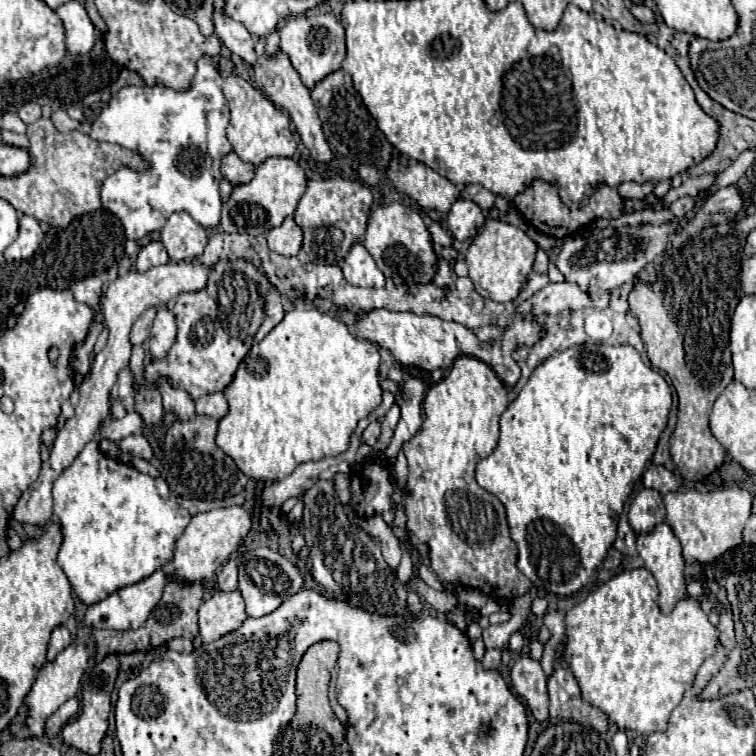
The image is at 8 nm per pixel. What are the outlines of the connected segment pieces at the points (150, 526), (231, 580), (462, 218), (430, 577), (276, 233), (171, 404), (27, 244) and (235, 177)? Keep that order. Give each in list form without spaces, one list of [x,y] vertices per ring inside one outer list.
[[[89,441],[77,459],[53,483],[53,519],[63,527],[63,545],[57,563],[65,571],[75,595],[85,605],[95,605],[121,587],[147,579],[155,569],[173,559],[175,541],[191,521],[163,477],[151,477],[135,467],[119,463],[99,451],[97,441]]]
[[[229,559],[217,573],[217,585],[221,591],[235,591],[237,589],[237,563]]]
[[[457,199],[445,217],[445,227],[457,241],[473,239],[481,231],[483,223],[483,211],[469,199]]]
[[[419,563],[417,566],[418,574],[420,578],[425,581],[431,588],[435,590],[442,590],[442,583],[436,578],[435,574],[431,570],[427,570],[427,566]]]
[[[287,217],[283,221],[283,225],[271,229],[267,233],[269,249],[279,253],[279,255],[297,255],[299,249],[301,249],[301,239],[303,239],[303,233],[295,225],[293,217]]]
[[[167,377],[159,379],[159,391],[163,395],[163,407],[165,411],[171,411],[177,419],[191,419],[195,415],[193,399],[187,391],[181,391],[179,387],[173,387]]]
[[[21,215],[19,217],[19,237],[5,249],[7,261],[23,261],[29,259],[43,241],[43,231],[35,217]]]
[[[231,151],[221,159],[221,173],[231,185],[239,185],[239,183],[247,183],[253,179],[255,165],[239,159],[239,155]]]

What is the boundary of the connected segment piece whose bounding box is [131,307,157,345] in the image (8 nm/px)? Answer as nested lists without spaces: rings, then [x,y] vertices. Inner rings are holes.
[[[149,307],[149,309],[145,309],[145,311],[139,315],[139,319],[135,321],[135,325],[133,325],[133,329],[131,329],[131,343],[133,343],[133,345],[143,343],[143,341],[149,337],[151,323],[153,323],[153,319],[155,319],[155,313],[157,313],[157,309],[155,309],[155,307]]]

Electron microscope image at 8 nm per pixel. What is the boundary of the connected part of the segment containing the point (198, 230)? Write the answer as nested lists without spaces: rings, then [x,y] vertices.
[[[177,211],[161,229],[161,241],[173,261],[189,261],[203,253],[209,235],[189,213]]]

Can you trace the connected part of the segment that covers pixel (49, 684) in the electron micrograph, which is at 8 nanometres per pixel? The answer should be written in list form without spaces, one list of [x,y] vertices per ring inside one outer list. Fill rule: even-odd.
[[[71,643],[67,649],[63,649],[53,663],[49,663],[45,667],[45,673],[39,671],[35,685],[31,687],[31,691],[25,697],[25,703],[29,705],[29,717],[27,717],[27,727],[35,737],[43,737],[43,721],[45,717],[49,717],[61,703],[65,703],[69,697],[77,695],[79,689],[79,681],[87,669],[87,663],[91,659],[91,649],[83,643]]]

